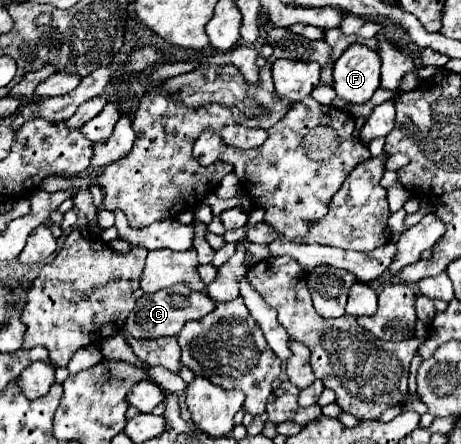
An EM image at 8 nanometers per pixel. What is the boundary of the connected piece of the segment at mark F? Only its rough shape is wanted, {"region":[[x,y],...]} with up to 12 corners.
{"region":[[349,46],[333,68],[333,88],[365,104],[379,88],[381,58]]}

